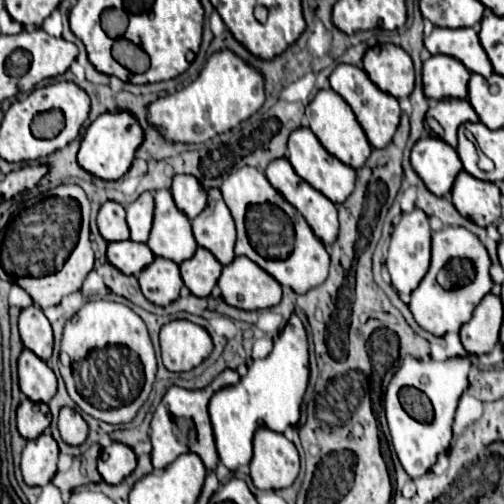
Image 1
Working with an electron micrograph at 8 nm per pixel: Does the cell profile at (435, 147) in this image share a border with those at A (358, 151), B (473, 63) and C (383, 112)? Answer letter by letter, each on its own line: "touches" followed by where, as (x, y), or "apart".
A: apart
B: apart
C: apart

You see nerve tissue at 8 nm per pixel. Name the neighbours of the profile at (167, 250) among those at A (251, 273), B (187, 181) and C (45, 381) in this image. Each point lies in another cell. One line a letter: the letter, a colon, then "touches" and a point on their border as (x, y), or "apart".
A: apart
B: touches (177, 207)
C: apart

